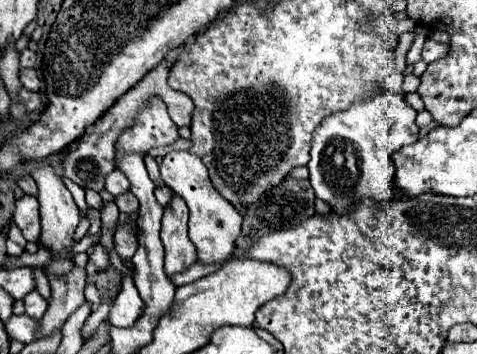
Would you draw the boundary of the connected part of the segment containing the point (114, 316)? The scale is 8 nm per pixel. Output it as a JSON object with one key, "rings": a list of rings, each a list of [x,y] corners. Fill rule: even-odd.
{"rings":[[[114,249],[110,254],[109,261],[111,266],[123,272],[123,280],[122,289],[120,289],[112,309],[110,309],[108,323],[114,325],[114,327],[132,327],[134,321],[144,311],[144,301],[140,299],[131,275]]]}

